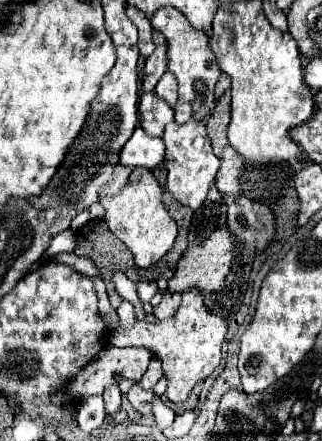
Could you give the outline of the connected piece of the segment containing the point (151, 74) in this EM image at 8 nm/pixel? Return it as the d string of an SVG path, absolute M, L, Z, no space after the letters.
M154 31L152 35L154 39L154 53L146 59L146 67L144 67L144 81L142 81L142 91L152 91L158 83L158 79L166 73L166 41L162 37L162 33Z

